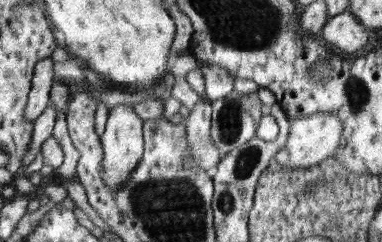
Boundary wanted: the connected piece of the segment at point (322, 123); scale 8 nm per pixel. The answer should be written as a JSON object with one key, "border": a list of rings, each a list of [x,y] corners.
{"border":[[[328,112],[293,120],[290,136],[284,145],[289,159],[281,165],[285,169],[316,166],[319,161],[325,161],[336,153],[341,146],[343,131],[343,120]]]}

